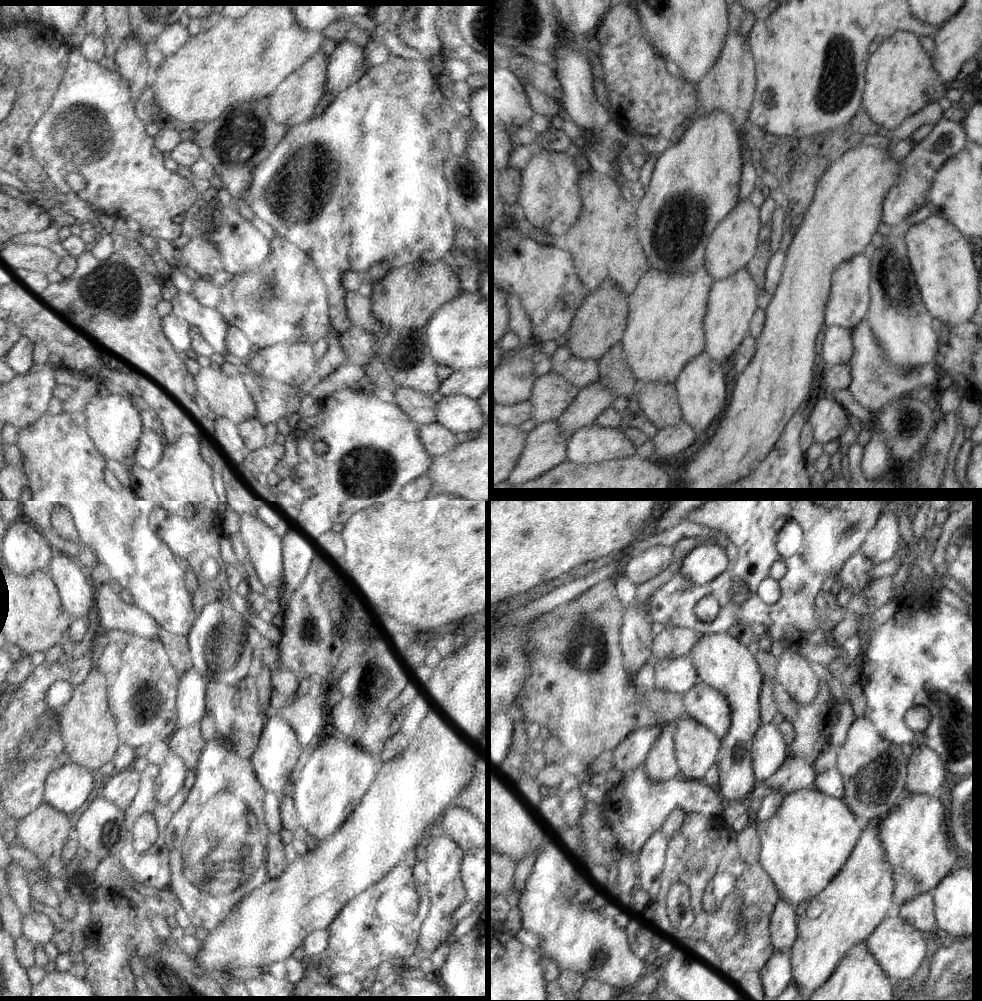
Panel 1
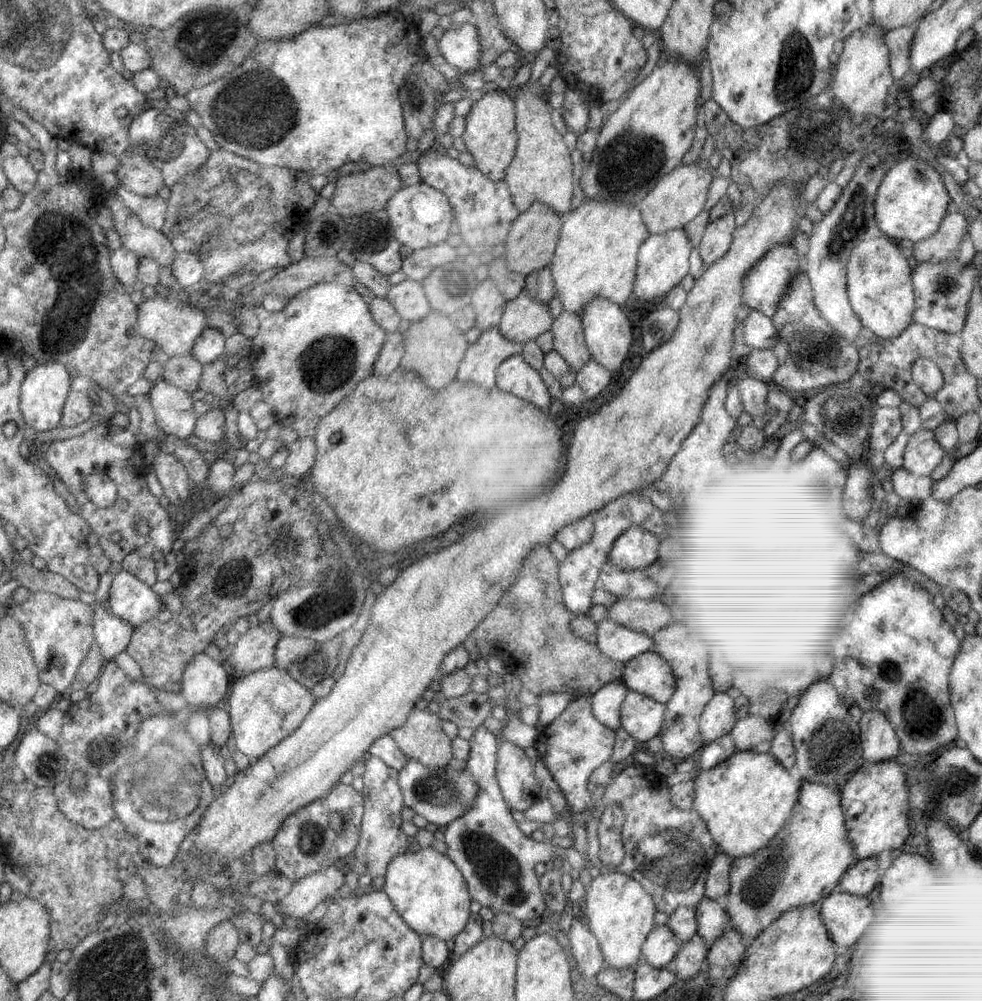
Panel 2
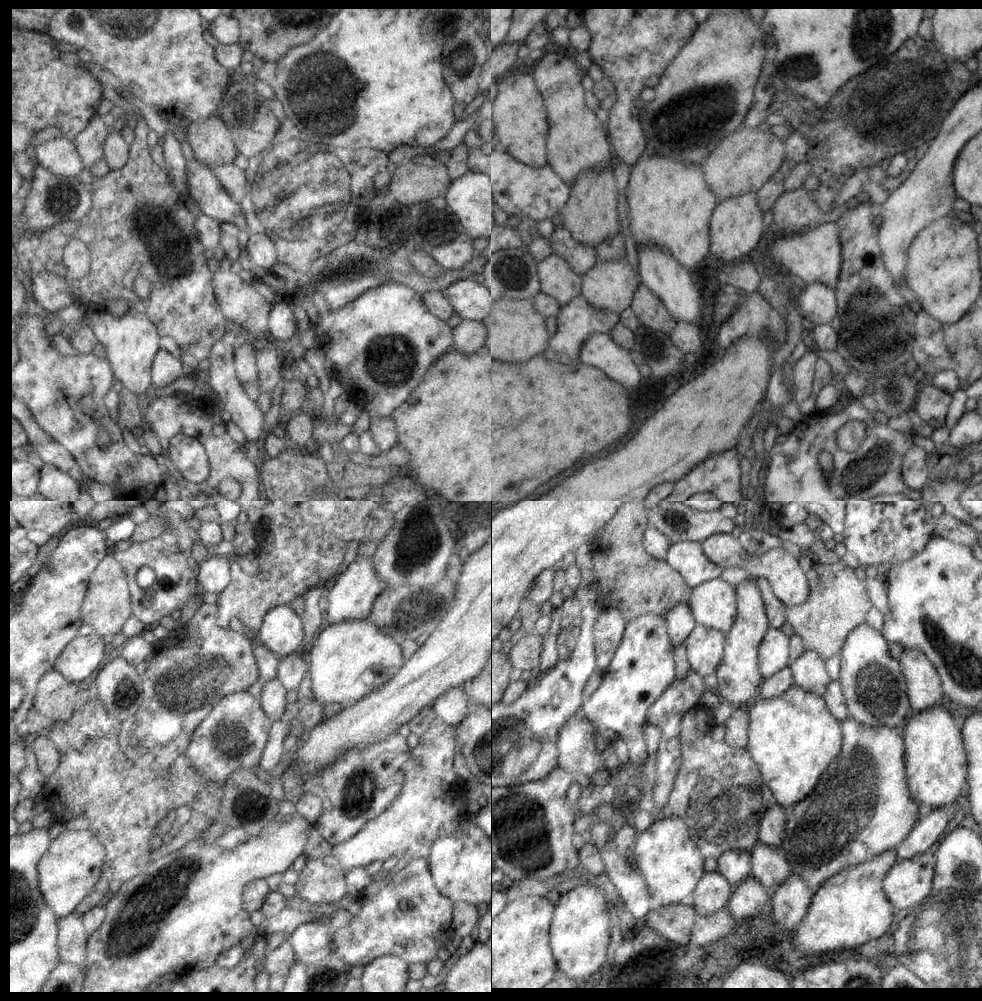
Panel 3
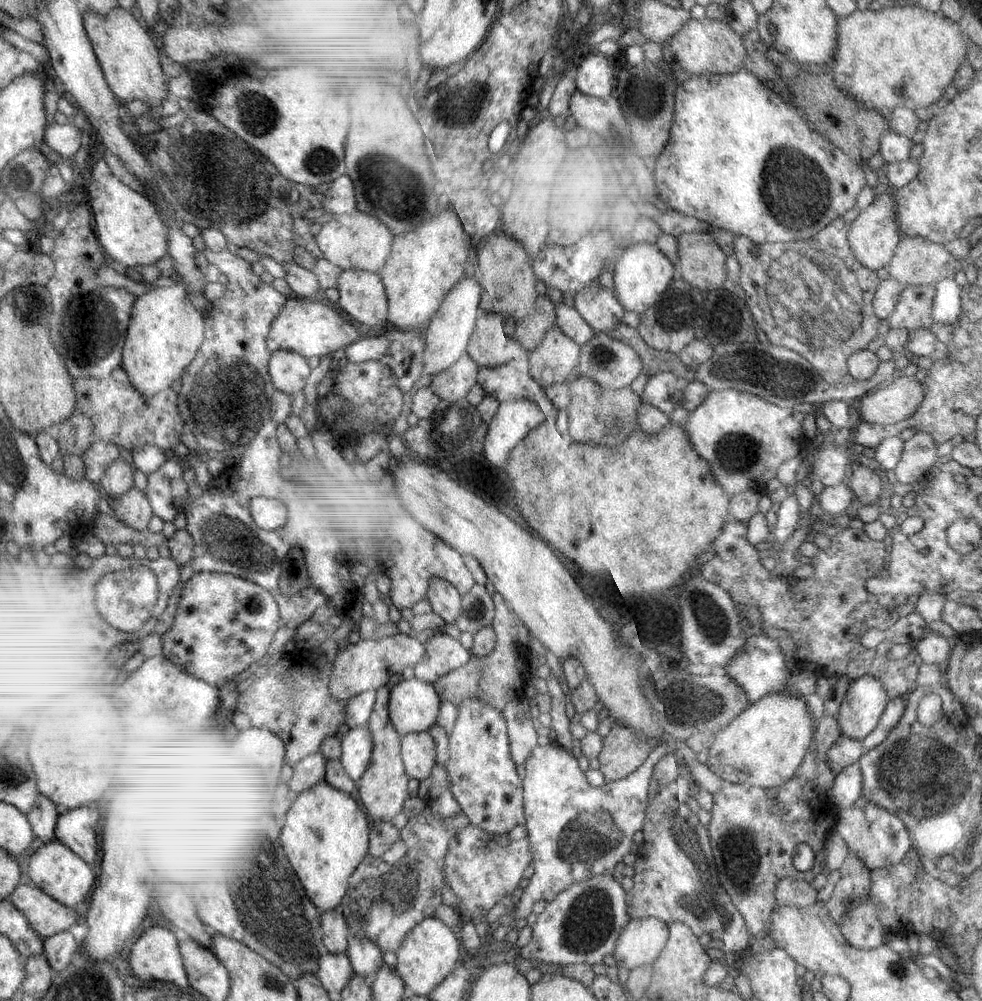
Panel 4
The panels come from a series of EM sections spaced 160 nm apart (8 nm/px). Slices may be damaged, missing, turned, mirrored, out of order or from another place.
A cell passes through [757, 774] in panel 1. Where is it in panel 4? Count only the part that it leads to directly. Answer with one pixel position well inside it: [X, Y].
[357, 748]

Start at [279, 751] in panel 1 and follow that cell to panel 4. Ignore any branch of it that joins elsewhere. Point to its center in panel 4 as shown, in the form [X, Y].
[863, 706]

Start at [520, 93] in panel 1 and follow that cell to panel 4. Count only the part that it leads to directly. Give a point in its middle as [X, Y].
[594, 75]

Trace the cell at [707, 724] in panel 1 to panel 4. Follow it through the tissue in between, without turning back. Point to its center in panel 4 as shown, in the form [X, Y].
[413, 707]

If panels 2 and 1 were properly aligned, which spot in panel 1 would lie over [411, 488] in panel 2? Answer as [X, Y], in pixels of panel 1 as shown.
[459, 563]

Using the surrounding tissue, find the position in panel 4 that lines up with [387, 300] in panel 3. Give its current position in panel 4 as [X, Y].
[731, 395]

